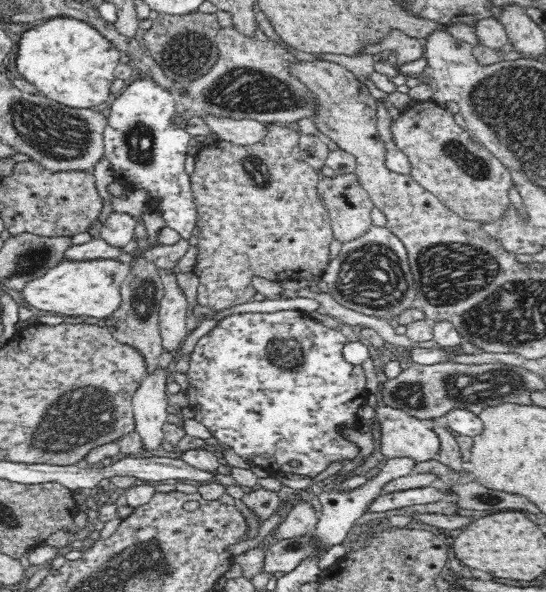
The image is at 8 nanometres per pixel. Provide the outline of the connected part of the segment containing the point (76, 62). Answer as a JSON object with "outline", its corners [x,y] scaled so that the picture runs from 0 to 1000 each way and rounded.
{"outline":[[[132,29],[70,37],[35,68],[31,118],[73,159],[130,182],[189,182],[205,171],[203,145],[223,88],[172,46]]]}

